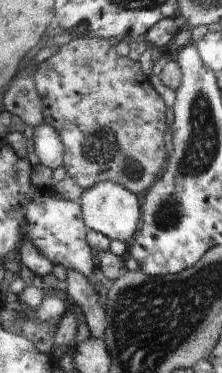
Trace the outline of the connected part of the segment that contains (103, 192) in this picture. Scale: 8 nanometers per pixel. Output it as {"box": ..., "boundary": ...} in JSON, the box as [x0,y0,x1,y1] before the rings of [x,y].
{"box":[79,182,140,244],"boundary":[[[114,182],[100,183],[96,187],[86,190],[80,196],[79,204],[85,214],[85,224],[111,240],[122,240],[129,244],[138,232],[140,222],[140,200],[129,189],[122,188]]]}

